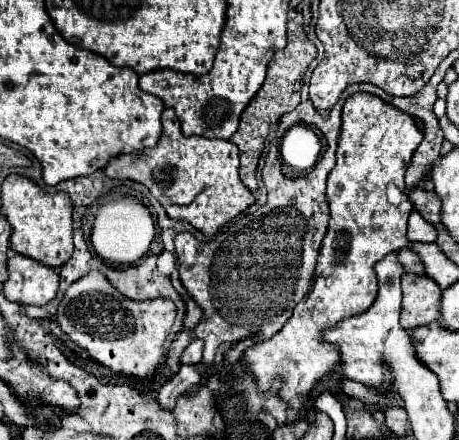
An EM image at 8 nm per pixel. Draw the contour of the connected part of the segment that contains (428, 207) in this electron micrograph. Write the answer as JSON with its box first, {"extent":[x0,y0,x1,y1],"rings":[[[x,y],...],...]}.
{"extent":[408,188,440,224],"rings":[[[412,188],[408,192],[408,200],[412,202],[412,206],[418,210],[418,214],[430,222],[430,224],[436,224],[440,218],[440,198],[434,194],[434,192],[426,192],[422,188]]]}

